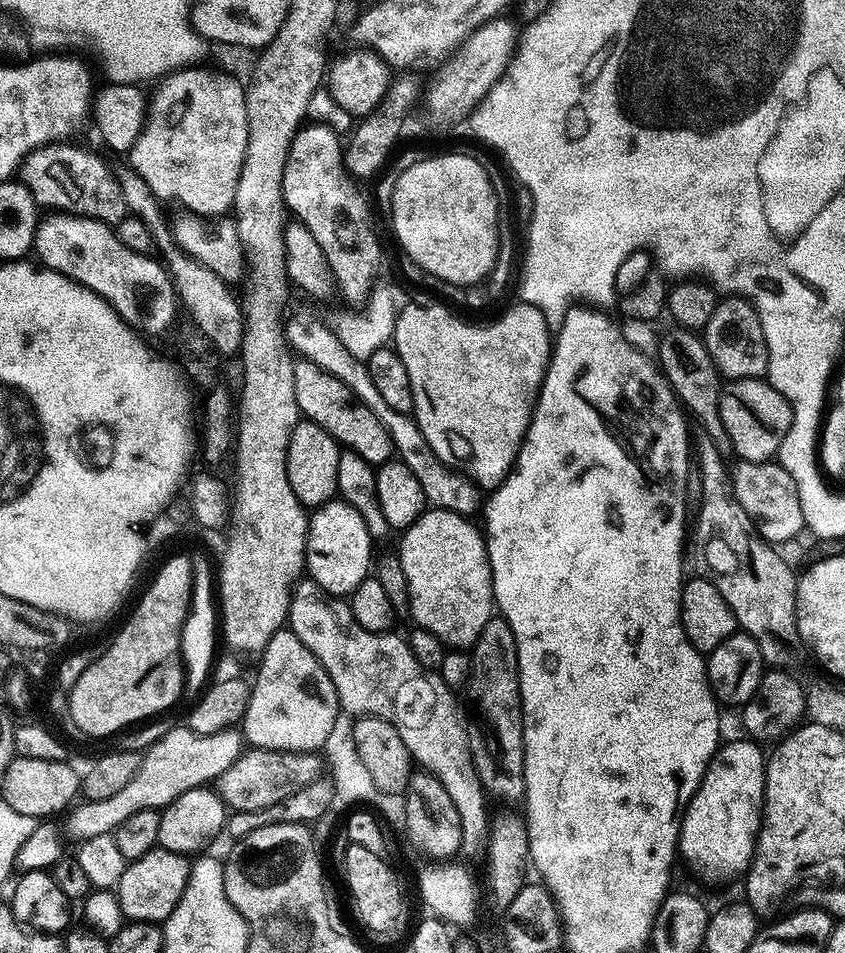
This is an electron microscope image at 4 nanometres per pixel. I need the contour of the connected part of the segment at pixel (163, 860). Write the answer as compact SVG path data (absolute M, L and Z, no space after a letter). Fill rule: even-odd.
M159 846L142 854L142 858L125 863L122 878L114 889L125 917L132 922L141 920L147 924L160 924L167 920L174 906L178 906L182 890L186 890L191 869L189 857Z

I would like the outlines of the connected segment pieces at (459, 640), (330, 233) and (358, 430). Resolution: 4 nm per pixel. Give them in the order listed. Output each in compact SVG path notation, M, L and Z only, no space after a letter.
M429 507L410 527L403 529L398 559L406 574L410 594L410 616L421 628L430 630L452 650L468 650L476 643L486 622L494 619L492 571L488 561L488 546L481 529L471 524L467 515L448 508Z
M315 122L301 127L292 140L290 154L284 167L282 190L285 209L291 215L293 212L296 215L293 217L304 224L306 230L314 234L318 246L322 246L322 254L326 254L326 262L330 262L330 270L342 296L344 292L346 299L361 301L374 282L371 278L376 272L376 236L372 233L372 220L368 217L368 204L364 201L363 194L347 181L349 182L349 179L342 169L342 140L336 131Z
M300 358L294 363L294 398L298 402L303 419L322 426L322 430L326 430L326 434L335 438L337 444L358 454L368 464L382 465L393 455L394 447L386 426L366 405L355 399L350 389L334 374L320 369L308 359Z

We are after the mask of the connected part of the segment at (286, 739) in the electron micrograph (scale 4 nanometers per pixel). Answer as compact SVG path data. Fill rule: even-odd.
M289 630L276 632L259 660L260 669L256 681L251 681L252 697L242 721L245 741L252 748L273 748L279 752L320 750L336 728L336 715L342 712L330 674Z

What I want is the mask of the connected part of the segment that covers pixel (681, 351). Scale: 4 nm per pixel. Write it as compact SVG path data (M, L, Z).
M672 326L672 329L660 340L660 356L658 355L660 371L670 382L676 392L676 398L689 413L692 412L700 419L705 428L707 439L716 443L716 452L726 454L732 452L732 443L726 434L726 426L722 426L720 417L720 393L722 391L722 377L716 369L714 358L707 345L704 344L703 335L699 331Z

